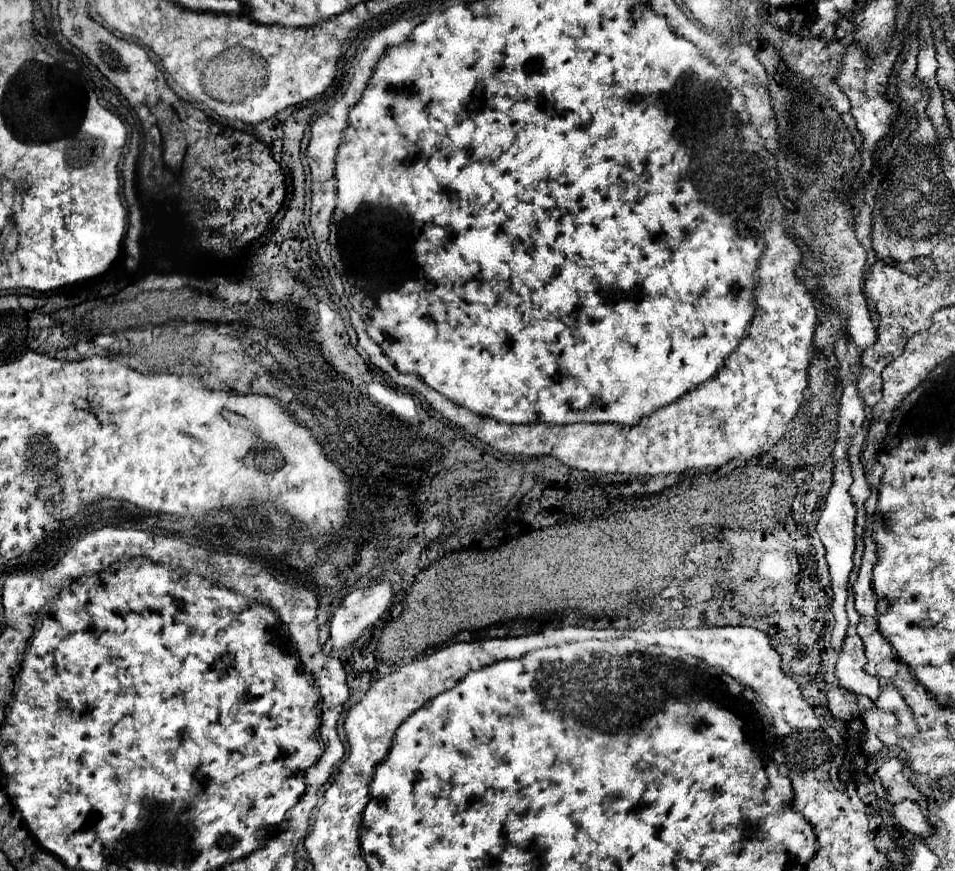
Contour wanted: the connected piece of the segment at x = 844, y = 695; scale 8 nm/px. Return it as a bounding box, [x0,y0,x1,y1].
[827,688,861,722]

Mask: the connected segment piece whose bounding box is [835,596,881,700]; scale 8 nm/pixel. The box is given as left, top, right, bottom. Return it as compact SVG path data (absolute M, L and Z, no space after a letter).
M849 596L849 600L847 600L849 628L847 628L847 638L845 638L845 644L841 648L839 660L835 664L835 678L839 680L839 686L849 688L855 694L865 694L871 700L877 700L877 696L881 692L879 682L863 670L867 658L865 658L863 642L855 632L855 628L859 624L859 616L853 608L853 602L855 602L853 596Z

